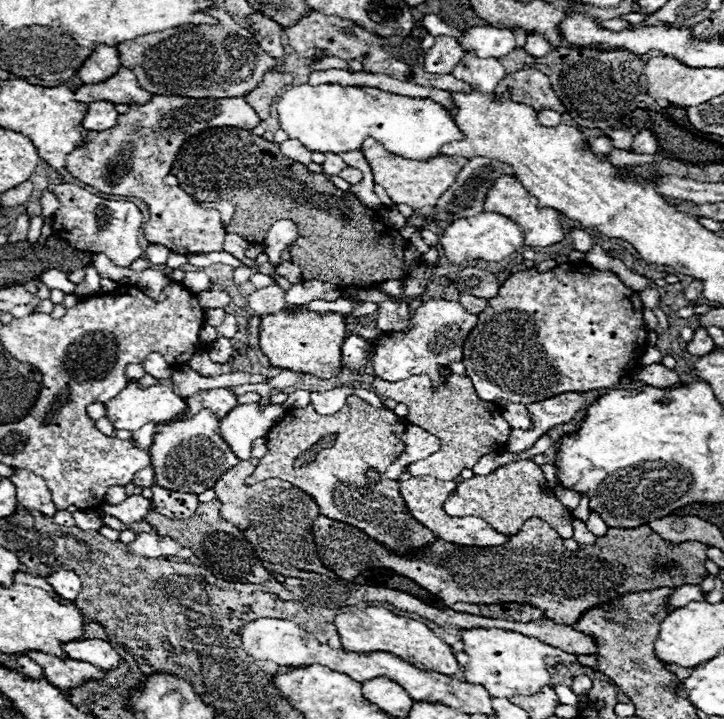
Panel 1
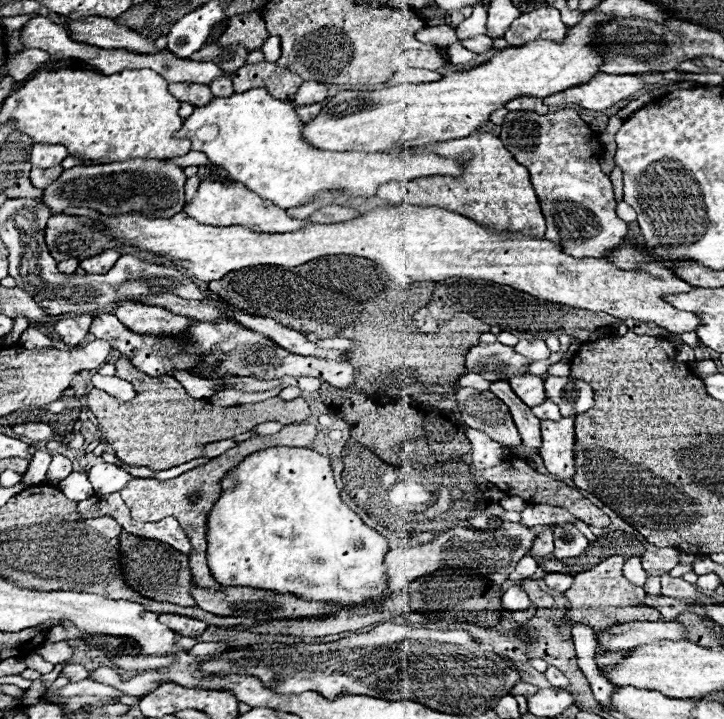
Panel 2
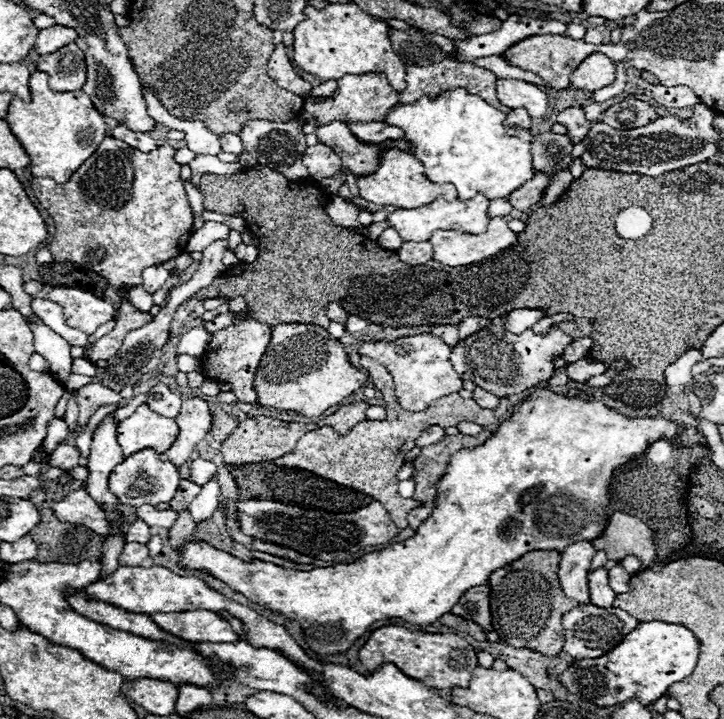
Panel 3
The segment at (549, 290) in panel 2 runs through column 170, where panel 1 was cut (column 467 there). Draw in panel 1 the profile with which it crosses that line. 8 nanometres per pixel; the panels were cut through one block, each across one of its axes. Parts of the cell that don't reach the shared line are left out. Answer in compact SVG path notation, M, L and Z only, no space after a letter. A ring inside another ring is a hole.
M482 212L476 216L454 220L446 226L446 230L440 234L440 246L444 250L444 256L452 264L462 264L466 260L486 260L486 262L500 262L514 254L520 246L524 246L524 238L520 228L508 220L506 216L498 212Z

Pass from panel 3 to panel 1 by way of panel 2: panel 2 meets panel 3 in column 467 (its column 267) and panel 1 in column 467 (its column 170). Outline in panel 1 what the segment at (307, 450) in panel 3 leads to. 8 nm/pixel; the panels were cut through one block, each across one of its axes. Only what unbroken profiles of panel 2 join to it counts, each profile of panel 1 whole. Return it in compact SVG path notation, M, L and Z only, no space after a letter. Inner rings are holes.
M448 370L446 378L448 384L436 392L430 388L428 376L410 376L400 382L374 378L370 384L380 396L406 404L408 406L406 418L410 420L410 424L424 428L426 432L438 436L442 442L440 452L420 462L408 464L398 480L408 480L414 476L434 476L438 480L454 480L456 476L460 476L462 468L472 468L484 454L502 452L506 446L510 424L502 418L498 404L480 400L468 376L456 376Z

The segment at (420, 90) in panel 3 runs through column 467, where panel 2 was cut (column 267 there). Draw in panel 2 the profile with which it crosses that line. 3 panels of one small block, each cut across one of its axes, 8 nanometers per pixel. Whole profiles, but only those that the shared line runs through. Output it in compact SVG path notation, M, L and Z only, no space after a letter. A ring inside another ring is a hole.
M274 62L246 64L231 74L231 80L236 93L250 88L266 88L274 98L282 102L292 102L294 94L302 86L302 78L298 74Z

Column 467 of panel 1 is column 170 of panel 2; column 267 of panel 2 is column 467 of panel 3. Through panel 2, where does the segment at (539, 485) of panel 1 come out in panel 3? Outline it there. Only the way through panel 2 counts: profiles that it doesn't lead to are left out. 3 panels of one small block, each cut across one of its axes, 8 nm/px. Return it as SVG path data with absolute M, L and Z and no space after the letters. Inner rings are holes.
M482 430L478 436L456 434L456 436L446 436L438 444L430 444L430 446L422 448L420 456L412 464L414 464L414 480L416 480L414 496L422 496L424 506L414 508L408 514L410 528L416 530L426 518L430 518L434 500L436 500L436 486L440 482L440 476L444 476L452 454L462 448L476 448L476 446L484 444L490 436L492 436L492 432L488 432L488 430Z

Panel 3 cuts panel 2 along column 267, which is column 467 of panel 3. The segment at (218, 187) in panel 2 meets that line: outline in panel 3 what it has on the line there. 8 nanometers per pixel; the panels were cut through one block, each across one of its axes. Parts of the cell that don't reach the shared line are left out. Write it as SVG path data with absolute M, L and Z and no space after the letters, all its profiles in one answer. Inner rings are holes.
M482 194L474 196L472 200L454 200L446 202L444 198L434 200L432 204L426 204L422 208L414 210L394 210L388 216L390 226L402 236L404 242L424 242L430 240L434 230L458 230L458 232L468 232L468 234L480 234L488 226L488 204L490 200Z

